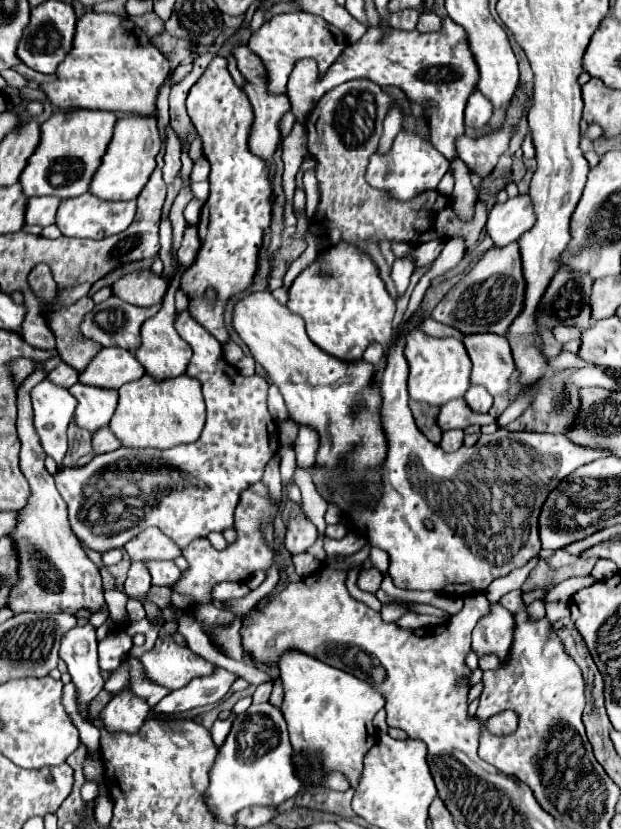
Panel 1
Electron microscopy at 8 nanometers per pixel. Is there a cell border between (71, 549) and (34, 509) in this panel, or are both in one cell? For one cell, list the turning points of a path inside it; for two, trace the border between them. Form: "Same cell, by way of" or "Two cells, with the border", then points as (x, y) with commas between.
Same cell, by way of (67, 543)

